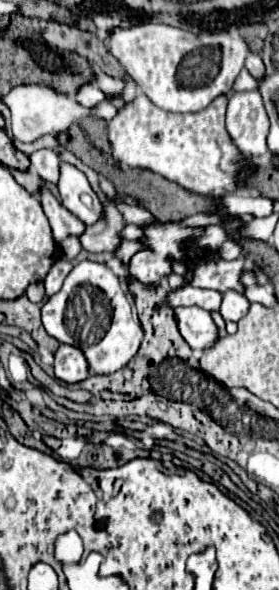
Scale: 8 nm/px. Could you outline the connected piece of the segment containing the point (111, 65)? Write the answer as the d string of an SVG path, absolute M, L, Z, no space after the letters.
M47 21L41 27L43 31L43 39L57 49L67 49L67 51L75 51L83 57L87 57L89 61L93 61L95 65L99 65L101 71L105 71L111 77L117 79L125 79L125 71L123 67L119 67L119 61L109 53L107 45L89 31L81 31L75 25L65 25L65 23L57 23L57 21Z

